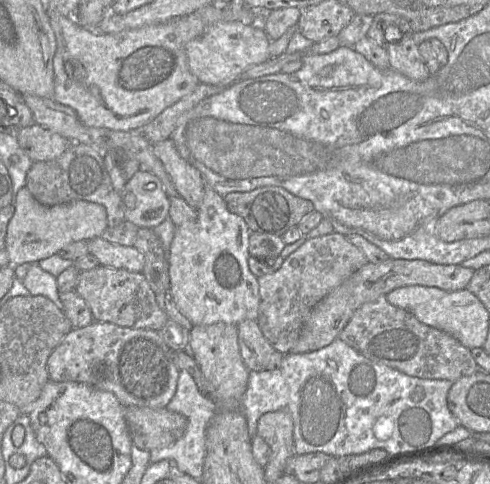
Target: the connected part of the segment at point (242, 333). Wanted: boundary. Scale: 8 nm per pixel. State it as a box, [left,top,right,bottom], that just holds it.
[236,320,275,371]

